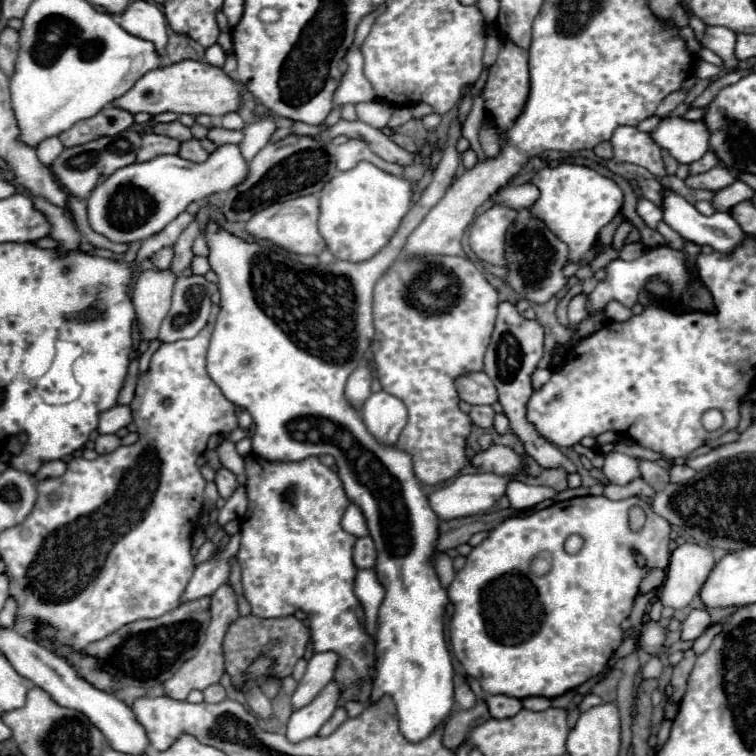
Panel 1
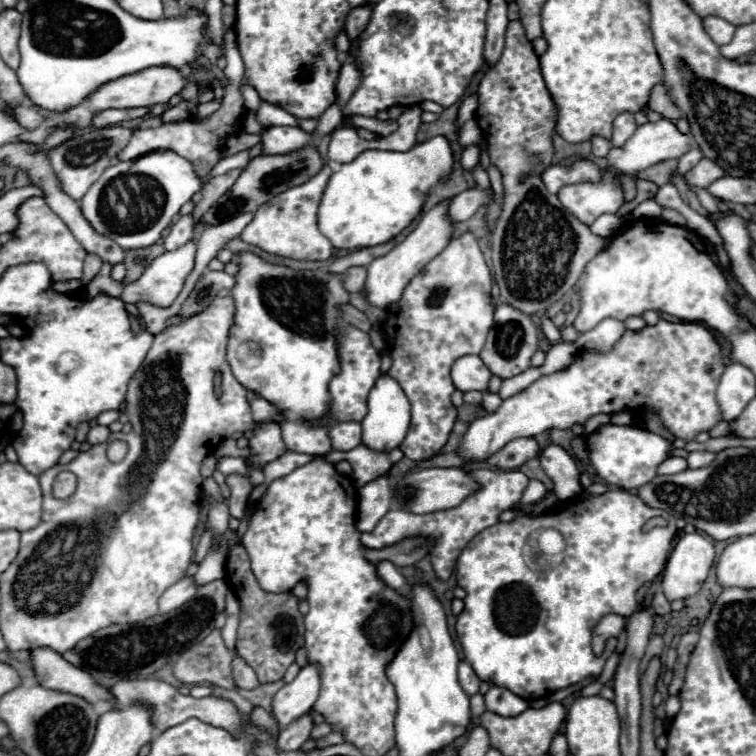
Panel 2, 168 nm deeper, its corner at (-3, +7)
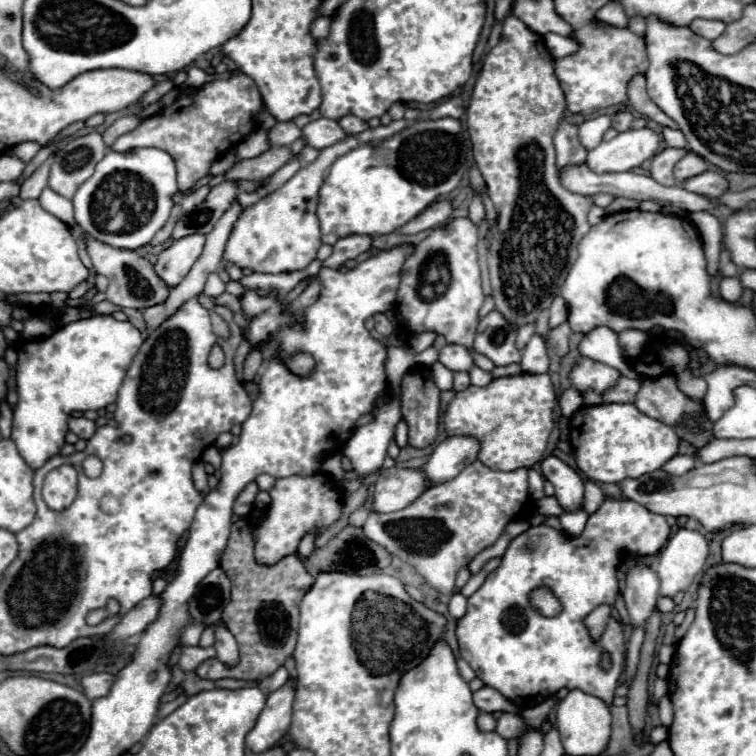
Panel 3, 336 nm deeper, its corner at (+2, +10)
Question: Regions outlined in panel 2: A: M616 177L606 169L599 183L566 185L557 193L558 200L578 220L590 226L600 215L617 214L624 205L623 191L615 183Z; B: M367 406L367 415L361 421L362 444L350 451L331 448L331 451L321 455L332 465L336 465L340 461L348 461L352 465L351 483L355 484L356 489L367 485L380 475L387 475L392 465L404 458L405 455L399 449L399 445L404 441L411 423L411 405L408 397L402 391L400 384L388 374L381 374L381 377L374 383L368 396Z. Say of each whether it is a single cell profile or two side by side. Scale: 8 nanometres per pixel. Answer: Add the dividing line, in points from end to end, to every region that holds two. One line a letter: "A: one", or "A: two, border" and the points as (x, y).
A: one
B: two, border (362, 444), (373, 450), (383, 452), (398, 448)

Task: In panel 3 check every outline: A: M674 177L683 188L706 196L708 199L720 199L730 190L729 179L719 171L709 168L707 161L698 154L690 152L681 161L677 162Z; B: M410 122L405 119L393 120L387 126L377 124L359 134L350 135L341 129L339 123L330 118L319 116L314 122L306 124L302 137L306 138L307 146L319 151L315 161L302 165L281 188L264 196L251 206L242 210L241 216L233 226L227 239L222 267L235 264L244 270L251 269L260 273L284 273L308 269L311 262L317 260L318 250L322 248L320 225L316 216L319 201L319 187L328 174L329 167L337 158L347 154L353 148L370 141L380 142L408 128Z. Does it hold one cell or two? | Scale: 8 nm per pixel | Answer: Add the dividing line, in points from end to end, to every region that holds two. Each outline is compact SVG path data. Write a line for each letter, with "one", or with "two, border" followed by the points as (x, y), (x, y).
A: two, border (709, 168), (694, 175), (680, 183)
B: two, border (350, 135), (332, 145), (323, 147), (319, 151)

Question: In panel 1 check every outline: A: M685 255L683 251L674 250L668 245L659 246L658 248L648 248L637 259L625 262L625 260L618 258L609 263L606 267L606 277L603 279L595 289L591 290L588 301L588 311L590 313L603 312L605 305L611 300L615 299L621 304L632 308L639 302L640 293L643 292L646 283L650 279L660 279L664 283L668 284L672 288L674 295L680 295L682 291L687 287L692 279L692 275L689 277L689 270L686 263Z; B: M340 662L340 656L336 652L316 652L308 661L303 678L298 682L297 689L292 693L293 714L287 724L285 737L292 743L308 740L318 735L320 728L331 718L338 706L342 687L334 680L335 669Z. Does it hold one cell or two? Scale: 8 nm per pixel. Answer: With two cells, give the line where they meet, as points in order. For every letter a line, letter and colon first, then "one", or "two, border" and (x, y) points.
A: one
B: two, border (333, 680), (331, 679), (311, 701), (297, 710), (293, 710)

